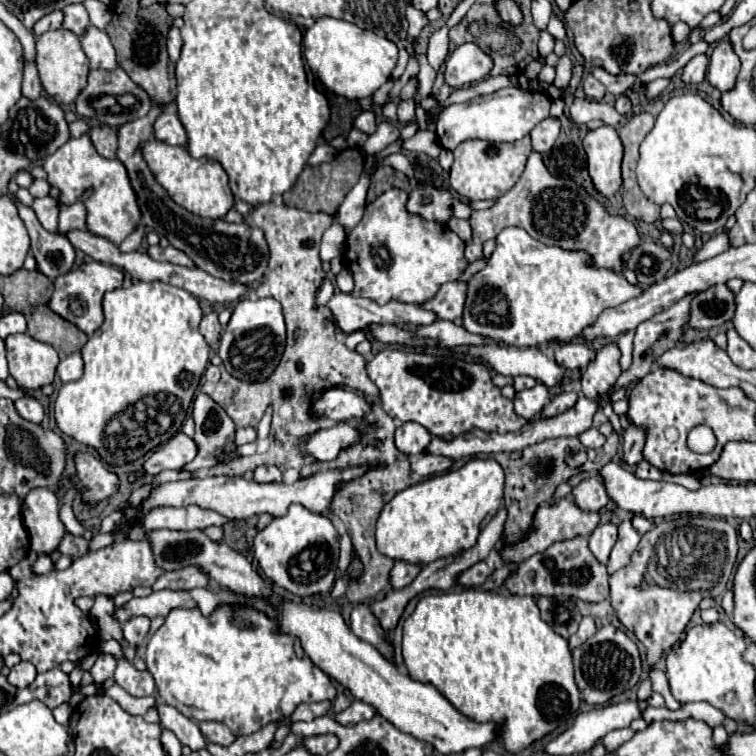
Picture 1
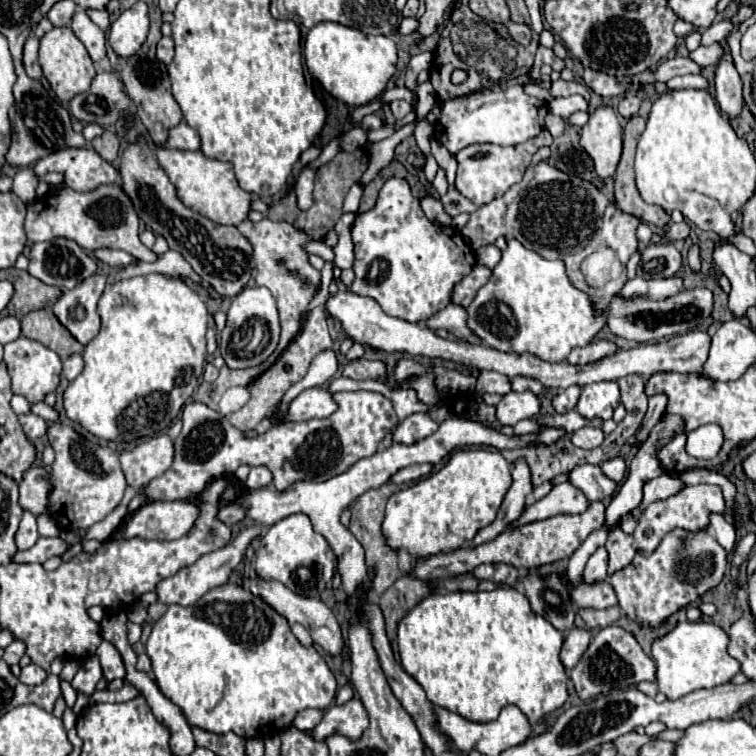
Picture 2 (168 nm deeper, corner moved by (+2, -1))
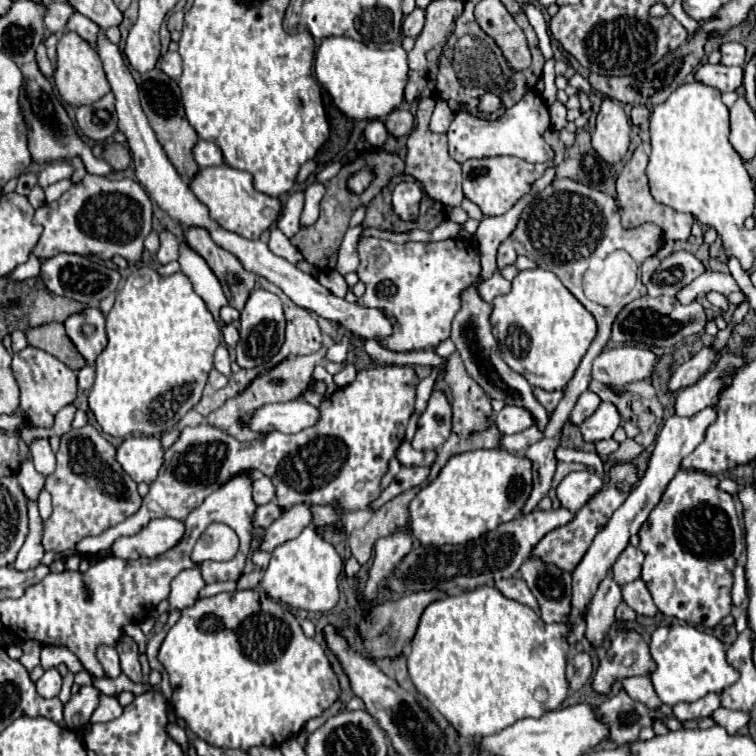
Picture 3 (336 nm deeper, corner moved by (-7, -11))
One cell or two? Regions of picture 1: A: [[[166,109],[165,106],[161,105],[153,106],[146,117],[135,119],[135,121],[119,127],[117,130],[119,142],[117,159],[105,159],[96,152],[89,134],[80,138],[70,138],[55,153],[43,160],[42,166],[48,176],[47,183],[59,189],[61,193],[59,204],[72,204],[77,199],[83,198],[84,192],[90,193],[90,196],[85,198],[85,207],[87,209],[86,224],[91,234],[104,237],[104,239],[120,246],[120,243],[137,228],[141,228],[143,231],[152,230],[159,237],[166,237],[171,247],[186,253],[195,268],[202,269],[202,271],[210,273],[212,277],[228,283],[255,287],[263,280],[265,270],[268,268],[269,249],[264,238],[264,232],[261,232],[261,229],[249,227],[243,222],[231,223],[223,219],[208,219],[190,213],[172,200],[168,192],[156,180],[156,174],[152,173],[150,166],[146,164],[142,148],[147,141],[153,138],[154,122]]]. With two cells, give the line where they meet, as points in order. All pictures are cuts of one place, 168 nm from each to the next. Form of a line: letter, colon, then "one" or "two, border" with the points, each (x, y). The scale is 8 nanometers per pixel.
A: two, border (117, 157), (127, 173), (128, 183), (136, 197), (136, 204), (140, 214), (139, 227)

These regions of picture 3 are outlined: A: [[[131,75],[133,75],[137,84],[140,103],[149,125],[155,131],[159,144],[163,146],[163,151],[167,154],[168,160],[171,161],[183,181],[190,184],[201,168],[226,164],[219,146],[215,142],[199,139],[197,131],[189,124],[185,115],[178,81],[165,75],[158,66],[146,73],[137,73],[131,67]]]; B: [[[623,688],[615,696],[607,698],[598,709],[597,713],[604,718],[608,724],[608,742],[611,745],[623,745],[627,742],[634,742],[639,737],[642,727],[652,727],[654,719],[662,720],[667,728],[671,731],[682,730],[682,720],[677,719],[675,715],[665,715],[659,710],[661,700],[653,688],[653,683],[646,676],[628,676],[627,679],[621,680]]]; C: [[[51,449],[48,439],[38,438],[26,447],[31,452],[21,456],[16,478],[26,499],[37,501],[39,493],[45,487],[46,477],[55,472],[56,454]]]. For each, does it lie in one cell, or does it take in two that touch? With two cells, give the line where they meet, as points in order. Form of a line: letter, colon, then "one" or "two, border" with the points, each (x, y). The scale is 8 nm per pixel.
A: two, border (200, 139), (192, 148), (194, 161), (199, 168)
B: two, border (624, 691), (648, 707), (658, 709)
C: two, border (29, 455), (33, 467), (45, 477)

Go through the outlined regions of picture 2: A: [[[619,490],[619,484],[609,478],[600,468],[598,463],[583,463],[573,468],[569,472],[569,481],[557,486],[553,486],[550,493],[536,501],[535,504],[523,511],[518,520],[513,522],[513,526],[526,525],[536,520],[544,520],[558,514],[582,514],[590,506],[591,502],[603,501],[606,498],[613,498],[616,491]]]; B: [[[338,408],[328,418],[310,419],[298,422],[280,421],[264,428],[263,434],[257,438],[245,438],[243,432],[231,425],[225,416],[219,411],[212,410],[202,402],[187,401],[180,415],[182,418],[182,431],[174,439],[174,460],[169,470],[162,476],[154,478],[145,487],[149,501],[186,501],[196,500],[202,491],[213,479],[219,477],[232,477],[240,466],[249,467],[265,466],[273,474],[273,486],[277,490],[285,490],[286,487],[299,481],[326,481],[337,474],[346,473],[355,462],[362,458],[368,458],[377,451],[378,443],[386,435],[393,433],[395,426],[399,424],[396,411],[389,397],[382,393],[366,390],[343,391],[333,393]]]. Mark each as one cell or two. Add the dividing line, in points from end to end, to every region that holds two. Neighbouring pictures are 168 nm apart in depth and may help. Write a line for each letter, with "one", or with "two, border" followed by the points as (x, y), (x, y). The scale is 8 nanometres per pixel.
A: two, border (569, 482), (575, 485), (591, 501)
B: one

